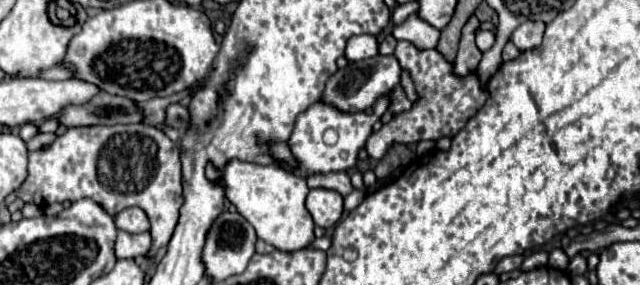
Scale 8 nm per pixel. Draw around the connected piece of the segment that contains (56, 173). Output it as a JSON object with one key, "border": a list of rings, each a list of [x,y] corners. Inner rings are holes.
{"border":[[[147,123],[111,125],[111,127],[109,127],[109,125],[73,127],[73,129],[69,129],[67,133],[59,135],[49,147],[29,153],[29,177],[27,177],[27,179],[23,181],[23,185],[17,189],[17,197],[23,199],[25,203],[31,201],[31,203],[37,205],[37,207],[43,207],[45,203],[47,203],[47,205],[51,205],[51,203],[63,203],[63,201],[71,201],[71,203],[73,203],[73,201],[79,201],[79,199],[89,197],[89,199],[93,199],[97,205],[101,205],[101,207],[113,217],[123,209],[137,205],[137,207],[141,207],[141,209],[147,213],[147,217],[149,217],[149,221],[151,221],[151,239],[153,239],[153,241],[151,241],[151,249],[149,249],[149,253],[147,253],[147,259],[151,259],[151,257],[155,257],[155,253],[157,253],[163,245],[169,243],[169,237],[173,235],[173,229],[175,229],[175,225],[177,225],[177,213],[179,213],[179,207],[181,207],[181,161],[179,161],[179,149],[177,149],[177,145],[175,145],[163,131],[159,131],[157,127],[147,125]]]}

